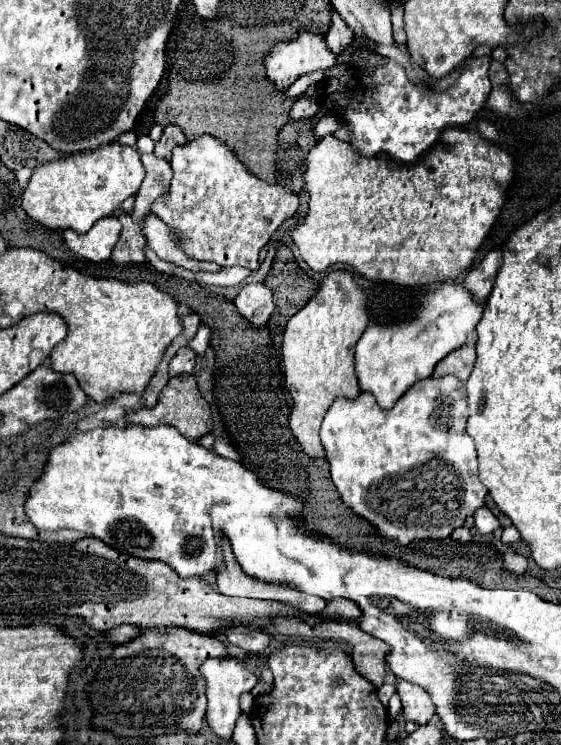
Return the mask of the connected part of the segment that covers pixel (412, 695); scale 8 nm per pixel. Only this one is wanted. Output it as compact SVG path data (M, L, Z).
M397 680L397 692L401 696L403 716L407 722L415 722L415 724L431 722L435 714L435 706L431 698L425 692L421 692L421 688L415 688L405 680Z

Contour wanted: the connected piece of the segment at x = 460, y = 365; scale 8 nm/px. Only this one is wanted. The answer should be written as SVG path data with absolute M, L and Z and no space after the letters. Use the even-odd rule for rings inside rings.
M465 344L457 350L453 350L449 356L445 356L437 366L435 366L435 372L433 376L439 378L439 376L455 376L459 378L461 382L465 382L473 370L473 364L475 364L475 346L473 344Z

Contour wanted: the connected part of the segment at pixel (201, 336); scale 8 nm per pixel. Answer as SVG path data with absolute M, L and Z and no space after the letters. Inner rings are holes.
M201 326L197 334L187 342L187 348L191 348L195 354L205 354L205 350L209 348L209 342L211 342L211 330L207 326Z

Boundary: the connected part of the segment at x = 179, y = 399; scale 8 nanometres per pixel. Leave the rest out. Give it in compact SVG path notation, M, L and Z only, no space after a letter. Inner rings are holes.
M181 374L169 380L169 384L161 390L159 400L153 408L141 408L137 412L127 412L125 420L129 424L141 424L141 426L159 426L159 424L169 424L173 428L177 428L185 438L189 440L199 440L203 434L211 432L213 420L211 420L211 410L207 406L207 402L201 398L199 390L197 390L197 382L191 374Z

